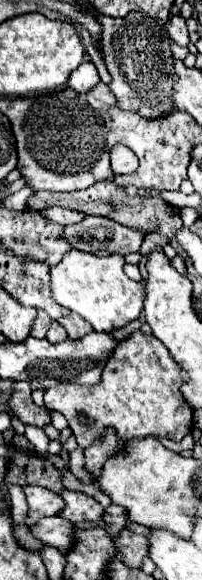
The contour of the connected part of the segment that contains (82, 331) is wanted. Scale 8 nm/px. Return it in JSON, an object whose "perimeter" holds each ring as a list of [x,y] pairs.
{"perimeter":[[[70,312],[64,320],[60,320],[60,324],[66,328],[70,340],[80,340],[80,338],[84,338],[86,334],[92,332],[92,326],[90,326],[84,318],[76,316],[74,312]]]}

